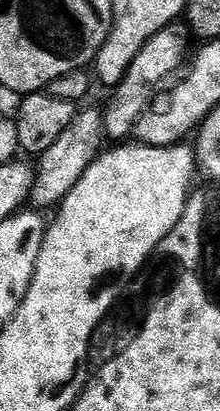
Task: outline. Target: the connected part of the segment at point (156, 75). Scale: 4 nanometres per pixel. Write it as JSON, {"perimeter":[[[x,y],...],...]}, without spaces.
{"perimeter":[[[169,28],[158,32],[146,43],[142,48],[142,52],[138,52],[138,56],[134,56],[130,68],[124,74],[122,84],[115,87],[113,94],[116,95],[113,96],[112,103],[108,106],[108,111],[106,109],[103,111],[102,130],[107,137],[109,134],[112,138],[120,138],[116,140],[127,139],[124,137],[127,134],[129,137],[133,133],[137,119],[148,108],[150,101],[148,86],[157,85],[156,87],[159,87],[161,85],[159,82],[163,78],[169,77],[168,79],[171,79],[181,69],[180,57],[184,54],[184,42],[174,31],[175,29]]]}

